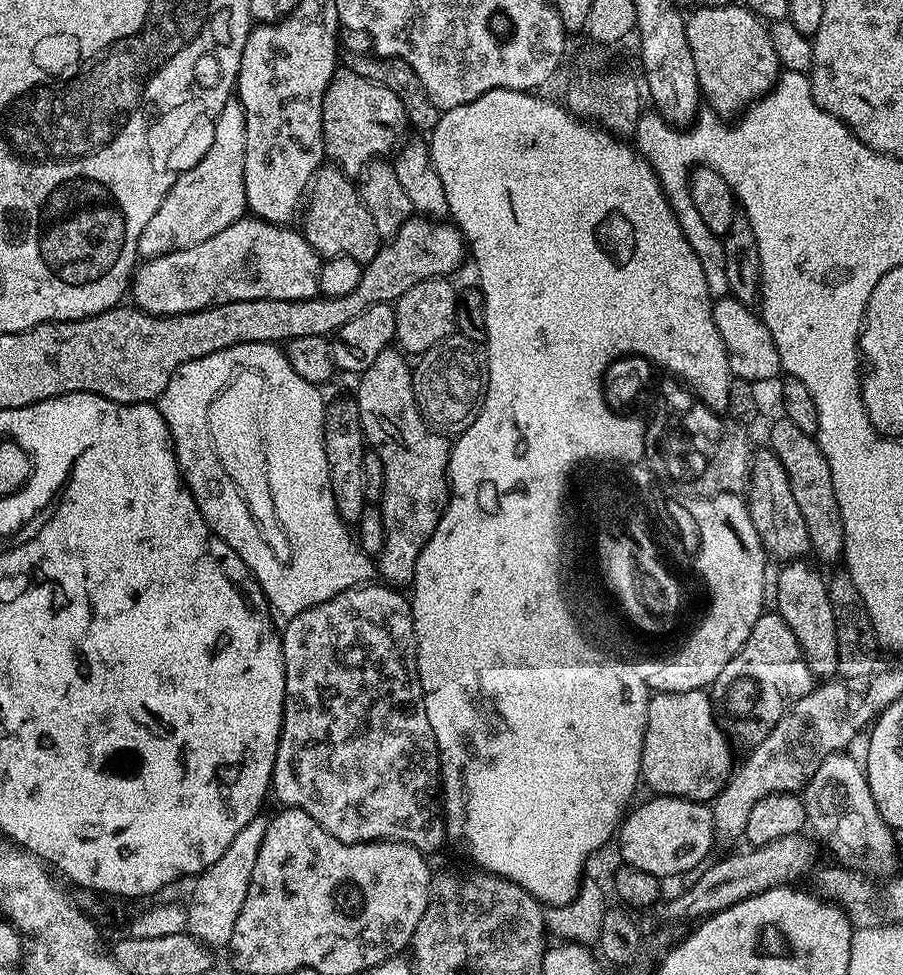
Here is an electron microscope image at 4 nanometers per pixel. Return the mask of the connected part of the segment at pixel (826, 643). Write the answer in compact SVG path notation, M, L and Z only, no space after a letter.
M807 559L789 560L780 568L778 574L778 602L775 611L788 623L794 638L798 638L804 661L810 666L813 677L832 678L837 675L838 666L838 639L835 633L834 613L831 610L828 586L825 577L820 577L820 572L815 568L815 563L807 564Z

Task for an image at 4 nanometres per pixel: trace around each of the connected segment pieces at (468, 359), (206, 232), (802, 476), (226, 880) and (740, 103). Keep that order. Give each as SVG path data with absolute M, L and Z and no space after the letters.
M459 334L448 336L415 361L412 373L414 398L420 413L441 434L465 432L484 406L486 352L477 341Z
M233 98L222 106L222 114L216 116L214 142L210 142L210 150L206 150L196 165L176 179L166 198L162 198L162 206L158 206L154 218L146 222L138 238L139 255L144 260L152 260L155 256L198 246L198 242L206 242L206 238L222 234L226 226L245 219L248 212L245 174L246 114L239 99Z
M786 418L779 419L768 428L767 447L782 462L786 470L786 478L790 482L790 494L794 494L794 502L798 502L798 510L802 510L802 518L806 518L808 547L814 556L816 552L817 561L839 561L844 555L844 527L830 466L819 444L816 443L815 436L798 430L798 426L794 426L794 422Z
M261 814L255 816L248 825L238 833L238 838L226 846L226 854L214 862L205 872L195 877L196 889L192 892L192 901L187 901L188 933L194 939L202 941L213 950L223 949L232 941L234 922L238 922L238 913L242 911L242 902L246 902L246 890L250 890L250 878L254 862L258 862L258 846L266 838L269 817Z
M743 3L693 8L687 13L684 29L686 42L690 42L690 54L694 54L701 97L717 116L732 118L743 113L753 100L760 99L776 84L782 67L774 52L769 29L765 21Z

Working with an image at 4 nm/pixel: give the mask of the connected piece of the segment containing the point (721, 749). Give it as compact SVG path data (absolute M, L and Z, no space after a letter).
M707 691L649 695L640 775L643 783L653 788L651 791L655 795L701 802L715 800L734 771L731 747L733 745L718 723L717 709Z

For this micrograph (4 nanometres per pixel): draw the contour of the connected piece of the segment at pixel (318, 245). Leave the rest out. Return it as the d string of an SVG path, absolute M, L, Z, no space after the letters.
M335 166L321 167L311 185L302 212L303 220L302 234L308 240L308 245L321 257L345 256L354 258L363 266L369 264L382 247L382 238L378 230L374 230L374 218L370 218L357 185Z

